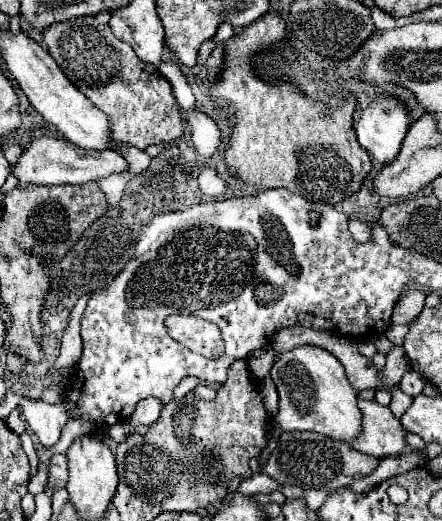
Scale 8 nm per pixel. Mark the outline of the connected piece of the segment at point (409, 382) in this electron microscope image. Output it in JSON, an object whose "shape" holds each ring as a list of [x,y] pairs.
{"shape":[[[415,370],[405,372],[405,376],[403,376],[401,382],[399,382],[399,388],[401,388],[405,394],[409,394],[409,396],[421,394],[423,386],[425,386],[425,378],[423,378],[419,372],[415,372]]]}

